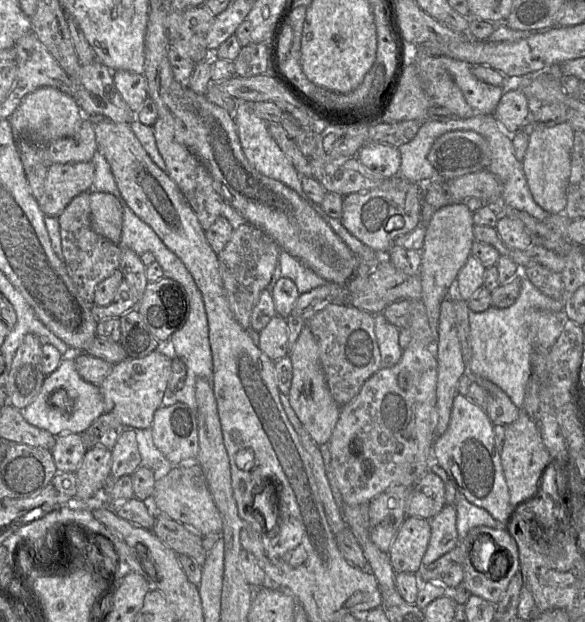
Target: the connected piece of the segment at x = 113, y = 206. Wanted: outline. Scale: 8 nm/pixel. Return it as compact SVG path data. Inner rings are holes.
M90 192L90 220L92 229L99 235L120 244L123 208L110 193Z

